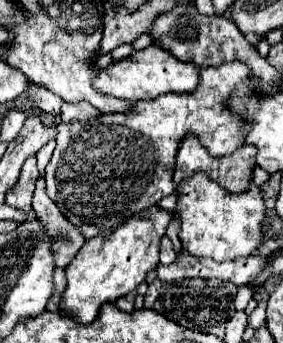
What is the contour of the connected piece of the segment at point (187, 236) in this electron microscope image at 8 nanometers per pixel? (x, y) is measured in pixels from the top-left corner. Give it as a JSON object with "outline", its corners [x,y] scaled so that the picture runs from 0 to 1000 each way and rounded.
{"outline":[[[689,501],[668,525],[647,525],[633,542],[625,618],[640,630],[633,694],[647,729],[689,752],[753,752],[753,758],[823,758],[837,746],[901,741],[936,700],[929,647],[943,636],[943,606],[922,571],[922,548],[887,531],[880,554],[823,566],[788,548],[774,531],[724,513],[724,501]]]}

